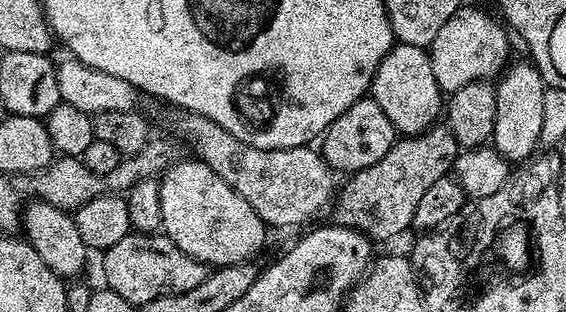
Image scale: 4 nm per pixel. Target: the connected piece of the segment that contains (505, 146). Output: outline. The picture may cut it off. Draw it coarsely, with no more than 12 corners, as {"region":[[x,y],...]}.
{"region":[[534,63],[495,84],[490,143],[508,162],[536,155],[545,85]]}

